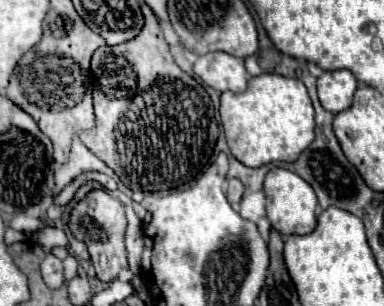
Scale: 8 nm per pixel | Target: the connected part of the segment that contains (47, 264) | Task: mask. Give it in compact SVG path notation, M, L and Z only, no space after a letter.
M49 253L43 261L41 261L41 275L47 287L51 289L59 289L65 275L63 275L63 261L57 259L53 253Z

